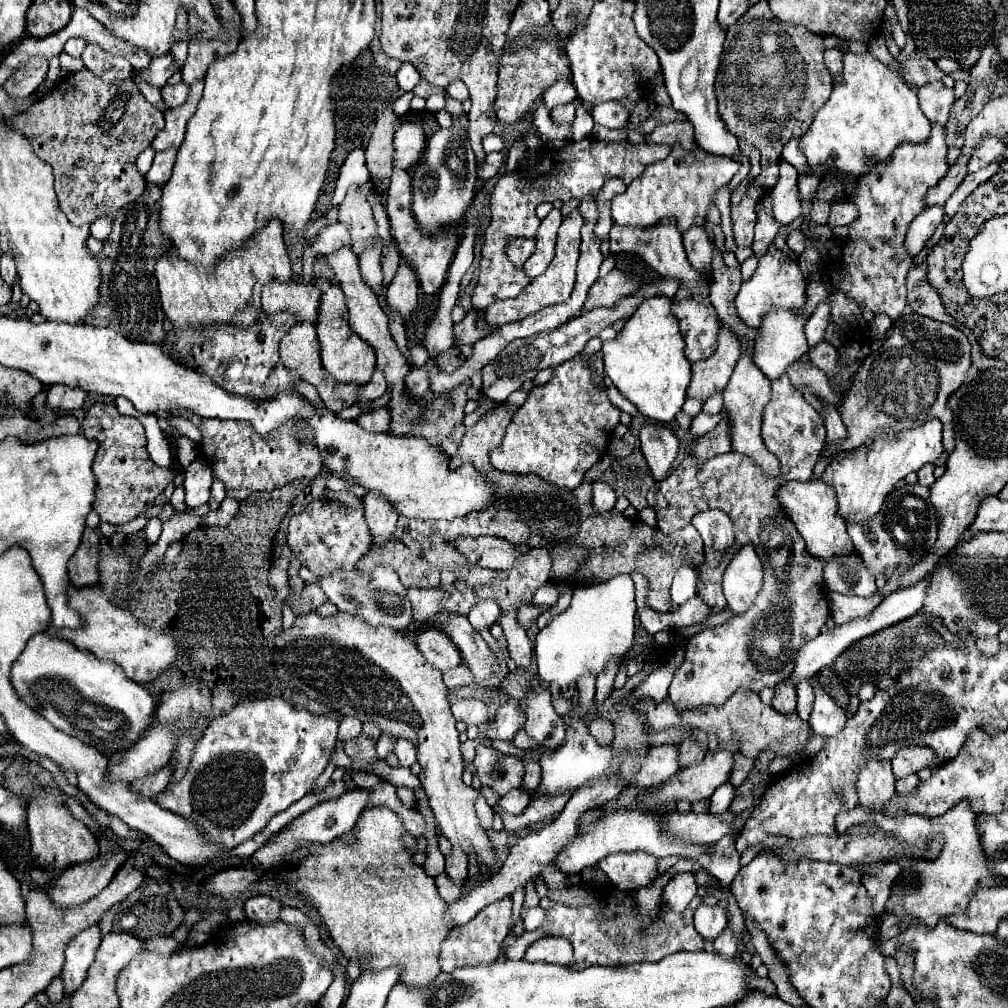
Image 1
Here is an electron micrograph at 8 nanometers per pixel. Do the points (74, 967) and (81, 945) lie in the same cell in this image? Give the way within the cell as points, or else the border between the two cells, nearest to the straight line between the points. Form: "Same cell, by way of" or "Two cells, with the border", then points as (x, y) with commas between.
Same cell, by way of (73, 955)

